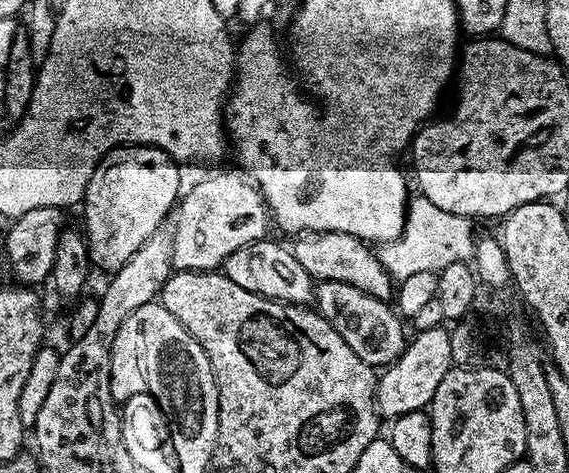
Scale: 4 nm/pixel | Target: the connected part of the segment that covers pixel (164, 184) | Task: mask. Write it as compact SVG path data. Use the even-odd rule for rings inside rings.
M120 145L118 149L112 149L99 160L85 187L85 195L81 202L81 229L87 242L87 256L94 268L96 265L99 269L114 271L125 267L125 263L129 263L129 258L138 251L141 243L145 243L145 239L149 239L149 235L159 225L164 224L181 196L179 169L177 162L156 145Z

